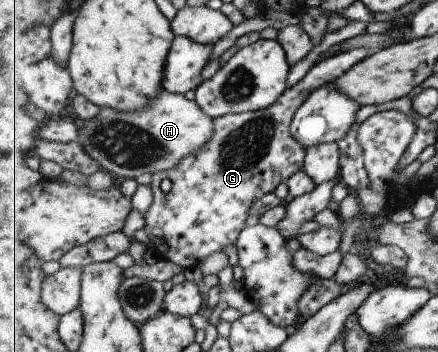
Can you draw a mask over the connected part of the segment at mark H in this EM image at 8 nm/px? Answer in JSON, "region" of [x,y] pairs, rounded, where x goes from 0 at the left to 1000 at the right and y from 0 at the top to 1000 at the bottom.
{"region":[[[379,259],[324,313],[281,318],[260,307],[231,307],[231,318],[215,338],[192,347],[189,361],[180,366],[183,406],[228,474],[258,489],[269,514],[292,503],[320,503],[329,491],[354,500],[358,491],[388,486],[432,443],[452,438],[489,389],[489,335],[468,324],[463,304],[457,304],[445,281],[425,281],[413,264]]]}

